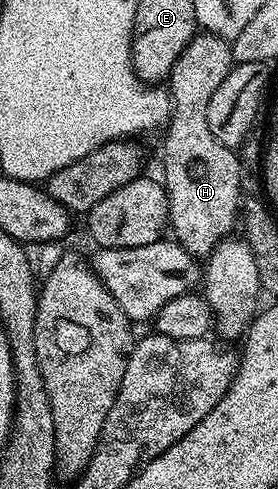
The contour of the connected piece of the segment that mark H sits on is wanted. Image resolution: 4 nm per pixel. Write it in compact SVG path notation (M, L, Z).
M206 33L196 34L194 39L189 41L189 45L181 53L181 57L177 57L177 61L173 65L169 76L169 94L171 96L171 118L166 124L165 132L167 136L163 139L163 175L161 174L162 182L167 188L167 214L169 216L170 230L175 230L173 234L174 242L180 243L190 255L196 257L206 257L211 254L212 249L232 234L231 231L236 230L237 216L241 211L241 192L239 190L239 182L242 181L241 169L238 167L238 157L232 148L221 145L221 141L217 141L217 137L213 137L213 132L209 129L209 97L213 97L213 93L217 93L217 85L221 85L221 81L225 81L225 77L230 73L233 66L231 58L231 43L226 39L220 39L218 35L208 35Z

